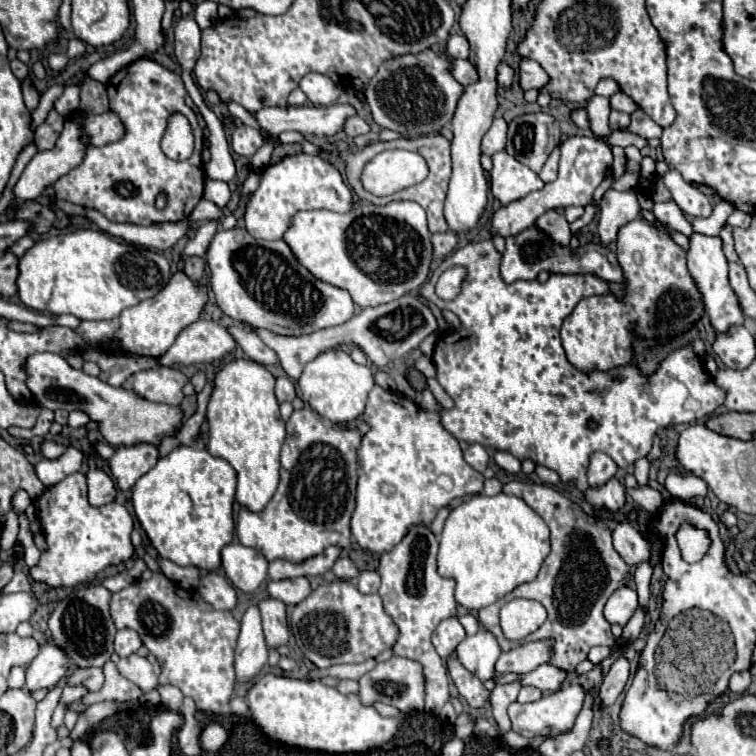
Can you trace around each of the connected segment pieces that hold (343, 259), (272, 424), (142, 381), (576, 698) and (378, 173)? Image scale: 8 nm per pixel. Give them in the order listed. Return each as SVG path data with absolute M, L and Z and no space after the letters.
M392 201L384 207L362 203L350 213L300 211L284 241L296 259L320 281L346 289L360 307L394 301L424 285L432 263L426 211L416 201Z
M250 359L226 363L212 379L214 391L208 401L208 451L234 467L238 475L236 501L250 511L264 509L280 481L280 447L286 431L274 397L274 381L274 375L264 365Z
M160 367L150 371L138 371L130 375L122 387L136 393L142 399L154 401L154 403L166 403L172 407L182 405L184 395L182 387L188 383L188 379L172 367Z
M570 685L562 687L556 693L542 695L542 699L534 703L512 703L508 707L508 715L512 721L512 729L516 733L522 733L524 737L536 737L536 735L558 735L566 729L570 729L582 709L584 703L584 687L582 685Z
M382 151L362 169L366 191L382 197L424 181L428 175L426 161L414 151Z

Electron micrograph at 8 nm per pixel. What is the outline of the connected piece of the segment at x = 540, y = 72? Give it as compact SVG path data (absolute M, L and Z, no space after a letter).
M524 59L524 61L520 63L518 83L520 83L520 89L522 89L522 91L540 89L540 87L546 85L546 81L548 81L548 75L544 73L544 69L542 69L536 61Z

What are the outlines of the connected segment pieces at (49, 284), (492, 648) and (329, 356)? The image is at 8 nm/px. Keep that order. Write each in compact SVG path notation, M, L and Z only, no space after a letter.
M80 229L36 241L18 261L18 297L32 311L110 321L122 309L154 297L170 279L170 263L140 245L116 241L99 230Z
M480 629L476 635L466 637L456 649L458 661L480 681L488 681L494 675L494 663L500 653L502 651L494 635L486 629Z
M328 349L310 361L300 379L298 391L304 403L308 403L320 417L332 423L350 423L356 421L366 405L366 397L374 387L374 373L368 365L356 365L350 355L342 349Z

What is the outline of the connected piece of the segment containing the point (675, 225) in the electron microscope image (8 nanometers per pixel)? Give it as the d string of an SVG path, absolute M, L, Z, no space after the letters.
M666 201L666 203L654 203L654 209L652 211L658 211L658 221L664 221L666 225L670 225L672 229L684 233L690 237L692 233L692 225L690 221L686 219L686 215L682 213L682 209L676 205L676 201Z

